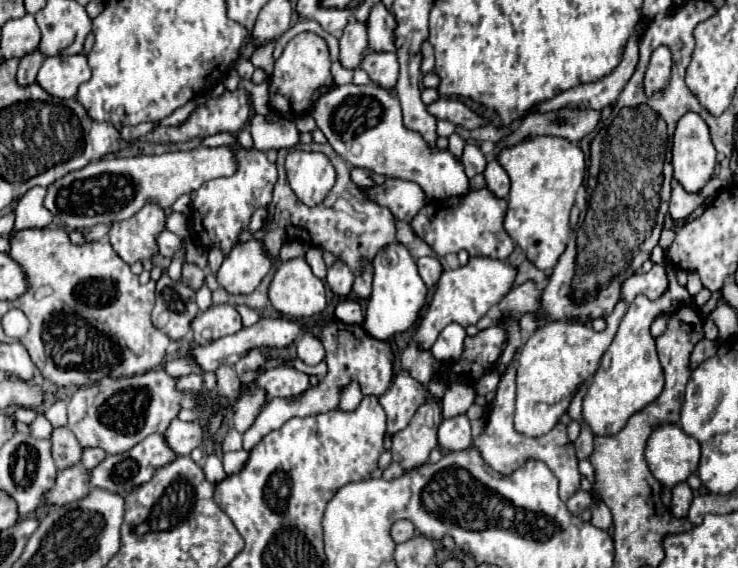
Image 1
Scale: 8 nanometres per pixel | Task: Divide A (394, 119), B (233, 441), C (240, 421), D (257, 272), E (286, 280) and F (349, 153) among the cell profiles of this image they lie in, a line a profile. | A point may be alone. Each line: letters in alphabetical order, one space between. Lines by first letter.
A F
B
C
D
E

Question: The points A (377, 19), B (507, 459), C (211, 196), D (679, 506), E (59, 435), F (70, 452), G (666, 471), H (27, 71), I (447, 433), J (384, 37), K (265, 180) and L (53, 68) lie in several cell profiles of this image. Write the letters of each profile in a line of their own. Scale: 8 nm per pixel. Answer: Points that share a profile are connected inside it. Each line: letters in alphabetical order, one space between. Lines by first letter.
A J
B
C K
D
E F
G
H
I
L

